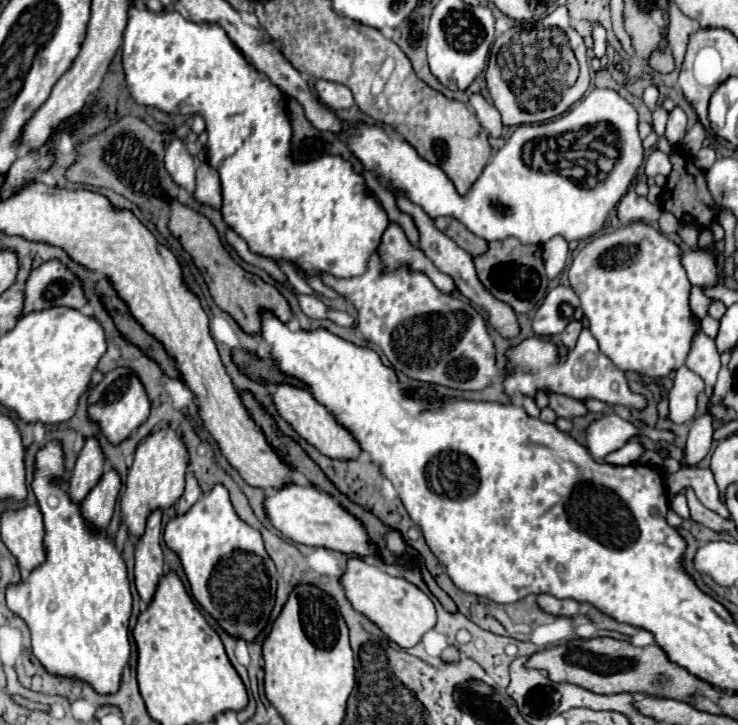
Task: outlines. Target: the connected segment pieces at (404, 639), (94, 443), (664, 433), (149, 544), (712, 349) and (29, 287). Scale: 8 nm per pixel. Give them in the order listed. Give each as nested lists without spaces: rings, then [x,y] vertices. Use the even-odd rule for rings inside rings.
[[[364,558],[348,560],[348,568],[342,576],[342,584],[344,584],[346,596],[350,604],[354,606],[354,610],[370,618],[400,648],[416,646],[422,640],[422,636],[436,626],[434,604],[424,592],[420,592],[414,584],[410,584],[404,578],[386,574],[384,570],[380,570],[378,566],[370,564]]]
[[[96,436],[88,438],[84,442],[84,448],[74,466],[74,474],[70,478],[70,498],[74,502],[82,502],[90,488],[94,488],[94,484],[100,480],[104,472],[104,464],[106,458],[102,454],[98,438]]]
[[[608,414],[608,416],[594,420],[588,426],[588,450],[594,458],[602,460],[606,454],[622,448],[630,438],[642,437],[671,443],[674,440],[674,433],[670,430],[651,427],[638,429],[628,420],[624,420],[616,414]]]
[[[156,508],[146,520],[146,530],[138,538],[136,544],[136,590],[140,598],[148,604],[154,596],[156,584],[164,574],[164,556],[160,548],[160,534],[162,534],[162,510]]]
[[[698,324],[698,330],[692,338],[692,346],[690,346],[690,352],[688,352],[688,358],[686,358],[686,366],[704,378],[706,395],[710,399],[712,388],[714,388],[721,369],[721,359],[714,340],[710,340],[704,334],[700,324]]]
[[[48,260],[34,268],[26,282],[26,312],[44,310],[50,306],[84,308],[88,298],[82,288],[82,280],[60,260]]]

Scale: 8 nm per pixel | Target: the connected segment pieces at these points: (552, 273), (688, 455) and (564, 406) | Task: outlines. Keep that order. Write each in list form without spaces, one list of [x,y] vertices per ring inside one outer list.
[[[554,236],[544,244],[544,264],[548,278],[556,278],[562,272],[562,268],[566,266],[568,252],[568,242],[562,236]]]
[[[708,410],[694,422],[686,446],[684,446],[684,454],[682,454],[682,462],[684,466],[696,466],[704,456],[710,452],[713,442],[713,418]]]
[[[548,394],[550,398],[550,408],[560,416],[560,418],[576,418],[576,416],[586,416],[588,408],[584,402],[562,396],[562,394]]]

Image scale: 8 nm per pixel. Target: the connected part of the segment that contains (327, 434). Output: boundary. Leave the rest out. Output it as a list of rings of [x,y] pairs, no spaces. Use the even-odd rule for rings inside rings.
[[[280,384],[274,392],[274,404],[280,412],[280,416],[304,438],[308,440],[312,446],[316,446],[324,456],[330,456],[334,460],[356,460],[362,454],[362,448],[358,444],[358,440],[354,438],[354,434],[342,426],[336,416],[324,406],[320,404],[308,390],[290,386],[290,384]]]

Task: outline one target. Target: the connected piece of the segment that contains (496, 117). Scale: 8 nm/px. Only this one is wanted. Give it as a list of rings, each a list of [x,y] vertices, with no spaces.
[[[472,94],[470,96],[470,106],[474,108],[480,124],[486,128],[486,132],[494,138],[502,136],[502,130],[504,130],[504,124],[500,120],[500,112],[494,108],[494,104],[490,104],[484,96],[480,94]]]

